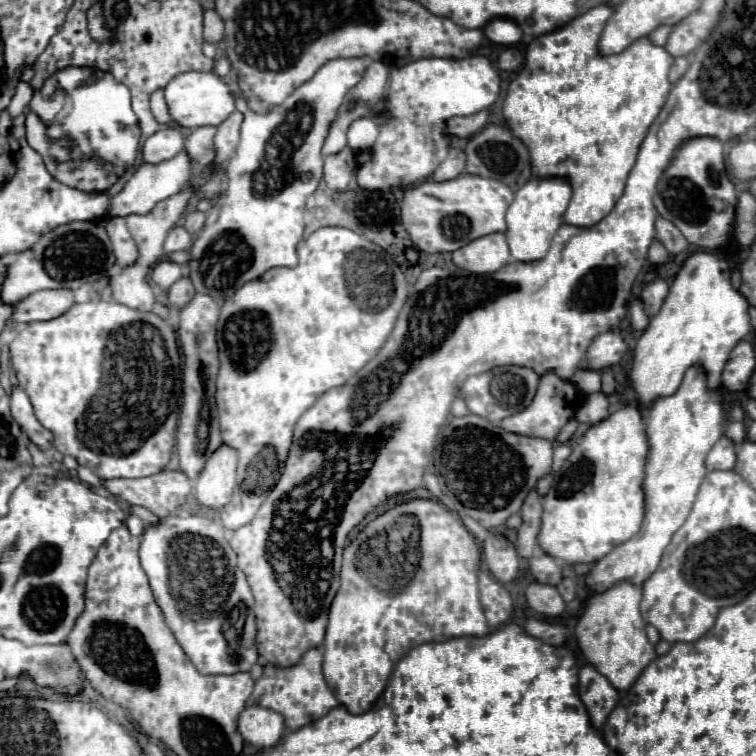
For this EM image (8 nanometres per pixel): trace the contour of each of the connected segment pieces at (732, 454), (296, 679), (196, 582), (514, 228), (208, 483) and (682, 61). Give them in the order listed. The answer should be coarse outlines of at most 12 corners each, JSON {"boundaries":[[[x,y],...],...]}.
{"boundaries":[[[722,437],[708,453],[706,467],[734,469],[734,441]],[[322,649],[298,665],[266,665],[252,699],[290,731],[338,707]],[[146,527],[140,563],[200,673],[258,661],[254,597],[224,527]],[[530,177],[506,213],[514,261],[542,259],[572,187]],[[222,443],[196,477],[196,499],[220,511],[236,487],[238,453]],[[676,57],[670,79],[672,83],[686,73],[688,57]]]}

